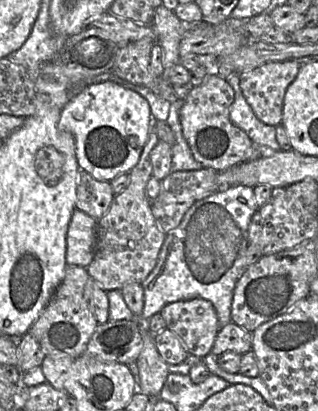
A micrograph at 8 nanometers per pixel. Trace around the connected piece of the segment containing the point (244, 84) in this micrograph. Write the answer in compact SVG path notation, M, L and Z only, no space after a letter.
M292 60L268 61L239 74L243 95L260 121L281 124L286 90L301 65Z

